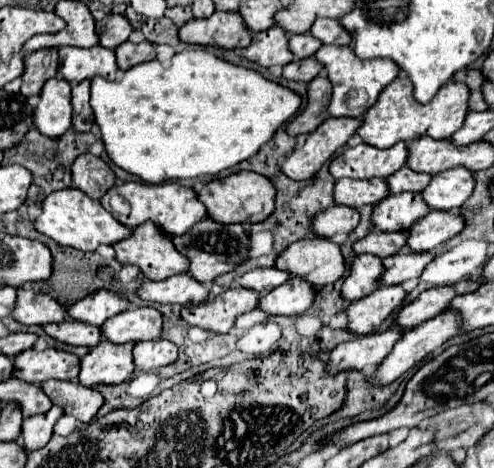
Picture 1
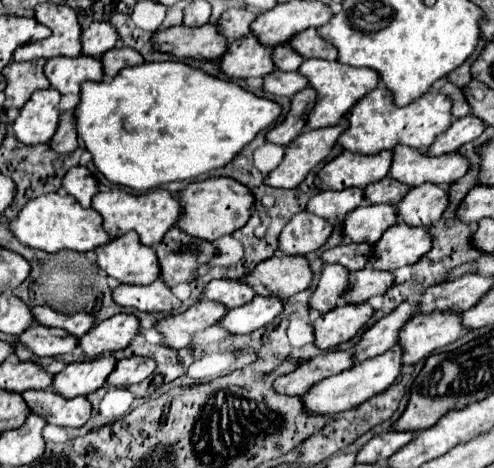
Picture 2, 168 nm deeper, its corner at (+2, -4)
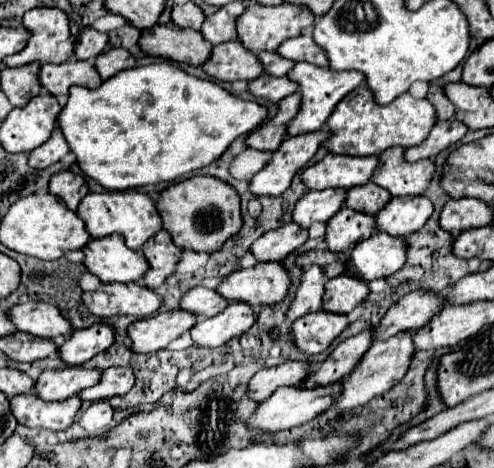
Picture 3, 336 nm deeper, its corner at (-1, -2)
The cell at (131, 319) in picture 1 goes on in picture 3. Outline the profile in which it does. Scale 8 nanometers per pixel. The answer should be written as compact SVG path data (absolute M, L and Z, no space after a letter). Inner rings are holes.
M97 322L89 328L71 332L65 344L61 344L59 352L63 362L71 366L79 366L91 360L95 354L107 350L111 344L115 344L115 328L107 322Z

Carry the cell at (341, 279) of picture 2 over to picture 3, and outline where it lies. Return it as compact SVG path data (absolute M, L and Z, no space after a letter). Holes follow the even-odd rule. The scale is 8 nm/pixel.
M319 266L305 268L305 274L301 278L301 286L297 290L295 302L291 304L287 318L293 322L301 318L303 314L311 314L319 310L319 302L323 302L323 286L325 286L325 274Z

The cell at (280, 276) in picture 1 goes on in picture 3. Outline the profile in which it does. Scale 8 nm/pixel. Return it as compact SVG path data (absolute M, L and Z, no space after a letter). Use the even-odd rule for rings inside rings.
M203 286L191 288L191 290L181 298L181 308L183 308L183 310L195 312L195 314L199 314L199 316L203 316L203 318L209 318L209 316L219 314L219 312L225 310L229 304L233 304L233 302L227 302L227 298L223 298L221 294L217 294L217 290L213 290L213 288L203 288Z

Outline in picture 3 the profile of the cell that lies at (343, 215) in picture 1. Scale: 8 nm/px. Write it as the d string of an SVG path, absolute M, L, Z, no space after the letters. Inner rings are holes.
M295 222L281 224L277 230L265 232L259 240L253 242L251 252L255 254L257 262L281 262L293 250L303 246L309 240L307 228L301 228Z

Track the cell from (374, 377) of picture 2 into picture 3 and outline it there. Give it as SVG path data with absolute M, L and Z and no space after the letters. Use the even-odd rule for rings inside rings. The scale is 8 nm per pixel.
M339 382L331 384L331 386L317 386L313 390L305 390L301 386L285 386L285 388L279 388L271 398L261 402L261 406L257 408L257 412L253 414L253 418L247 424L251 428L265 430L265 432L281 432L281 430L287 430L293 426L303 426L303 424L315 420L325 410L329 410L337 396L339 396Z

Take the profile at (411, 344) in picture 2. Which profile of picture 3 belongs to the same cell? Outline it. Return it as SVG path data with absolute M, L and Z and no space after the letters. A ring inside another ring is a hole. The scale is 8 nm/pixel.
M411 332L395 334L395 338L373 342L371 350L365 354L365 358L359 362L359 366L351 372L351 376L341 380L343 390L333 406L341 408L341 410L353 410L353 408L365 406L371 398L383 396L383 392L391 390L391 386L395 386L395 382L401 382L401 378L407 374L407 370L411 366L413 356L415 356L415 348L411 346Z

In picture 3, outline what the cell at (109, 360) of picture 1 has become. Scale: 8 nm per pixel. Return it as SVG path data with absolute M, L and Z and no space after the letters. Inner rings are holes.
M65 366L45 370L37 378L37 396L43 400L65 400L73 394L79 394L83 388L95 386L99 382L101 368L81 368L81 366Z

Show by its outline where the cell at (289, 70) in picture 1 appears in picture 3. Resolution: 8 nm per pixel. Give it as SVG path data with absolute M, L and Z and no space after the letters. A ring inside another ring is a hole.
M263 74L263 76L249 82L249 92L253 96L257 96L257 98L263 96L263 98L269 98L271 102L279 102L297 90L299 90L299 84L291 82L287 76L275 78L271 74Z

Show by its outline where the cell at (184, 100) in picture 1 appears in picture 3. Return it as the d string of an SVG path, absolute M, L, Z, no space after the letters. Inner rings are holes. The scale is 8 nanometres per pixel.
M155 62L155 64L149 64L149 66L135 66L135 68L129 68L129 70L123 70L119 74L115 74L113 78L105 80L99 88L83 88L83 86L71 86L71 94L69 94L69 102L63 106L61 114L59 114L59 126L63 130L63 136L67 138L67 144L71 148L71 152L77 154L77 164L79 168L93 180L97 180L101 186L105 186L107 190L133 190L133 188L139 188L139 186L147 186L147 184L159 184L159 182L171 182L183 174L189 174L193 170L199 170L199 168L205 168L209 164L213 164L227 148L229 144L243 136L243 134L249 134L251 130L255 130L263 120L267 118L267 108L257 104L257 102L245 102L237 96L233 96L231 92L227 92L225 88L221 88L219 84L211 82L211 80L201 80L201 78L195 78L187 72L183 72L179 66L171 64L171 62Z

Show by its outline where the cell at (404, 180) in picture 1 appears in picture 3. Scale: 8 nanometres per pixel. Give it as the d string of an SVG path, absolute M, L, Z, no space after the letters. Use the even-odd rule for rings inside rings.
M367 182L363 186L353 186L347 192L347 202L345 204L353 210L375 214L389 200L391 200L391 194L387 194L387 190L383 190L381 186L375 186L375 182Z

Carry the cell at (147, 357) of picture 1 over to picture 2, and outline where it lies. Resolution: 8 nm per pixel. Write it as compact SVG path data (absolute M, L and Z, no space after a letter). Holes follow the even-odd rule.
M120 360L112 374L106 378L106 384L116 386L116 388L126 388L130 384L138 384L144 378L148 378L148 372L152 372L152 364L148 360Z

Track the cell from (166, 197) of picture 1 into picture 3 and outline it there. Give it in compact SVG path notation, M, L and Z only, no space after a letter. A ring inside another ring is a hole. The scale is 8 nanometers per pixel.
M99 192L99 194L87 194L77 214L87 224L87 230L91 238L103 238L113 232L125 236L125 244L131 250L139 250L151 236L155 236L159 230L163 230L163 220L159 220L159 212L155 206L155 200L141 192Z

